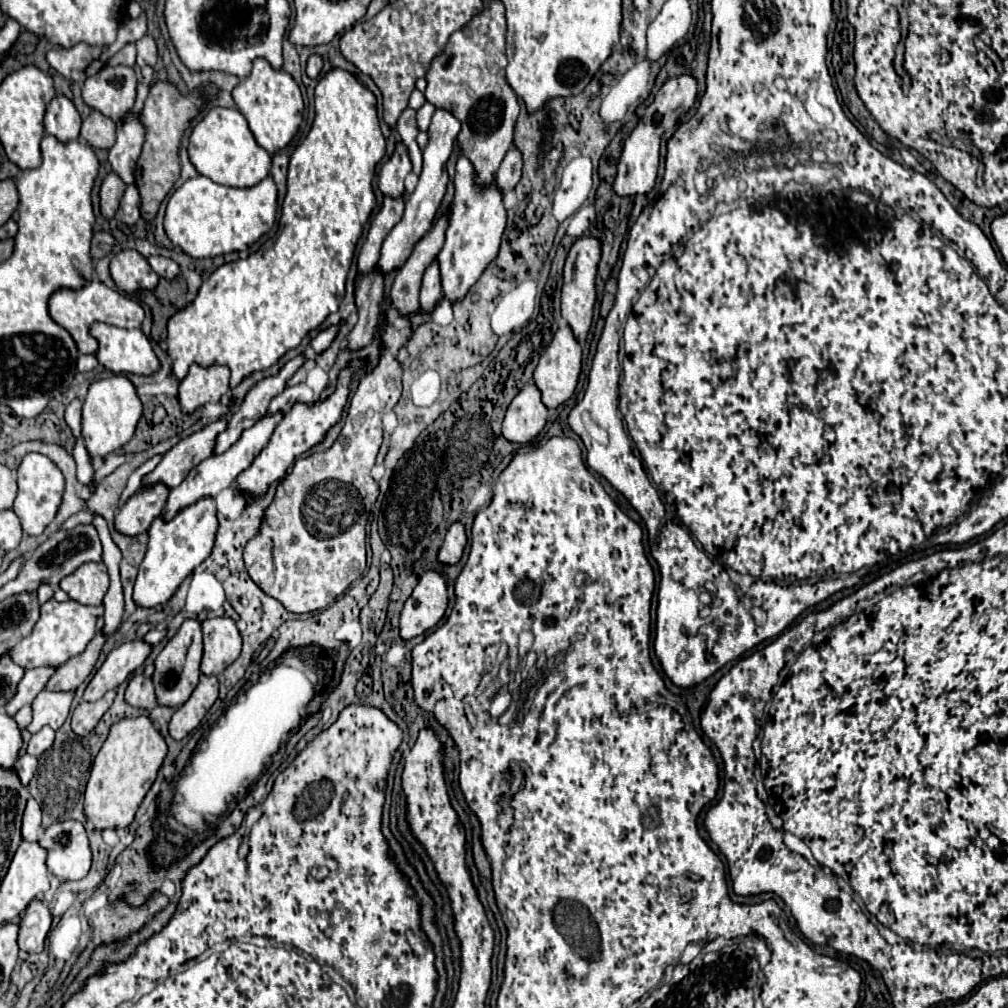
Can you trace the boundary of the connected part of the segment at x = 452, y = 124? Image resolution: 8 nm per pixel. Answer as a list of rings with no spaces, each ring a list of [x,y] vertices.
[[[437,110],[433,120],[431,120],[431,126],[429,126],[429,144],[425,146],[423,150],[423,170],[419,174],[419,184],[417,188],[411,192],[411,196],[407,198],[407,204],[405,204],[405,212],[403,212],[403,218],[399,220],[399,224],[387,234],[385,242],[383,242],[383,248],[381,248],[381,258],[379,258],[379,266],[383,266],[383,272],[391,272],[395,268],[401,268],[403,262],[409,258],[413,246],[427,234],[427,230],[431,228],[433,224],[433,218],[441,206],[441,200],[445,196],[445,190],[447,190],[447,168],[445,168],[445,162],[451,154],[451,148],[453,148],[453,142],[459,134],[461,126],[459,126],[459,120],[447,112],[447,110]]]

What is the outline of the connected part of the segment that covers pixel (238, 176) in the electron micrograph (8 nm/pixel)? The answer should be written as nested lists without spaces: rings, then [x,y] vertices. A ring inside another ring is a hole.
[[[215,106],[205,114],[205,118],[191,132],[189,158],[199,174],[211,178],[217,184],[235,188],[251,188],[259,184],[269,174],[271,168],[269,152],[255,142],[247,126],[247,120],[237,108]]]

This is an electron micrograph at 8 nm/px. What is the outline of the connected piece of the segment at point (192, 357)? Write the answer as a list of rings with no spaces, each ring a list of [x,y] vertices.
[[[339,68],[331,70],[315,88],[315,122],[289,162],[287,196],[275,244],[257,250],[245,260],[219,266],[203,282],[197,298],[167,322],[167,356],[177,380],[187,376],[191,364],[203,368],[221,364],[231,370],[231,388],[235,388],[245,376],[277,364],[287,350],[297,348],[311,330],[321,326],[329,314],[337,312],[345,298],[345,280],[357,240],[377,204],[371,182],[375,166],[383,156],[385,138],[379,128],[375,96],[353,74]]]

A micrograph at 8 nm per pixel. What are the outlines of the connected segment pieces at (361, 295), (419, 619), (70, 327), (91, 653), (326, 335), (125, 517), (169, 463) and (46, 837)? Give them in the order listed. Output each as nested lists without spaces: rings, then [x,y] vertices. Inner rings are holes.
[[[375,266],[371,272],[359,274],[355,280],[355,304],[359,310],[359,322],[349,334],[349,350],[361,350],[373,338],[373,330],[379,320],[379,302],[383,300],[383,278],[383,272]]]
[[[427,570],[401,612],[401,638],[409,640],[433,628],[445,614],[449,604],[447,580],[443,572]]]
[[[91,280],[87,286],[77,288],[77,290],[59,288],[51,294],[47,306],[49,306],[49,316],[73,336],[79,354],[95,354],[95,350],[99,348],[95,338],[89,336],[89,326],[93,322],[105,322],[105,324],[113,324],[119,328],[141,328],[141,322],[145,318],[145,312],[139,302],[119,294],[117,290],[107,288],[99,280]]]
[[[97,632],[97,636],[87,644],[87,650],[71,660],[67,660],[63,666],[59,666],[55,670],[55,674],[49,678],[45,688],[55,690],[55,692],[73,692],[91,674],[105,640],[107,640],[107,636]]]
[[[331,326],[329,330],[323,330],[317,338],[313,338],[311,348],[313,348],[317,354],[321,354],[325,348],[329,348],[329,344],[333,342],[333,338],[337,336],[337,330],[339,330],[339,326]]]
[[[151,490],[151,494],[133,494],[115,514],[115,530],[125,536],[147,532],[151,522],[161,514],[169,490]]]
[[[231,412],[217,422],[211,422],[203,430],[191,434],[189,438],[181,440],[175,448],[163,454],[161,462],[149,474],[143,476],[141,486],[151,488],[161,482],[167,488],[177,488],[185,480],[185,476],[199,462],[203,462],[203,458],[211,456],[211,442],[215,442],[215,434],[223,430],[223,422],[227,422],[227,418],[231,418]]]
[[[63,820],[43,830],[39,846],[47,850],[47,868],[59,880],[81,880],[91,868],[87,832],[77,820]]]

